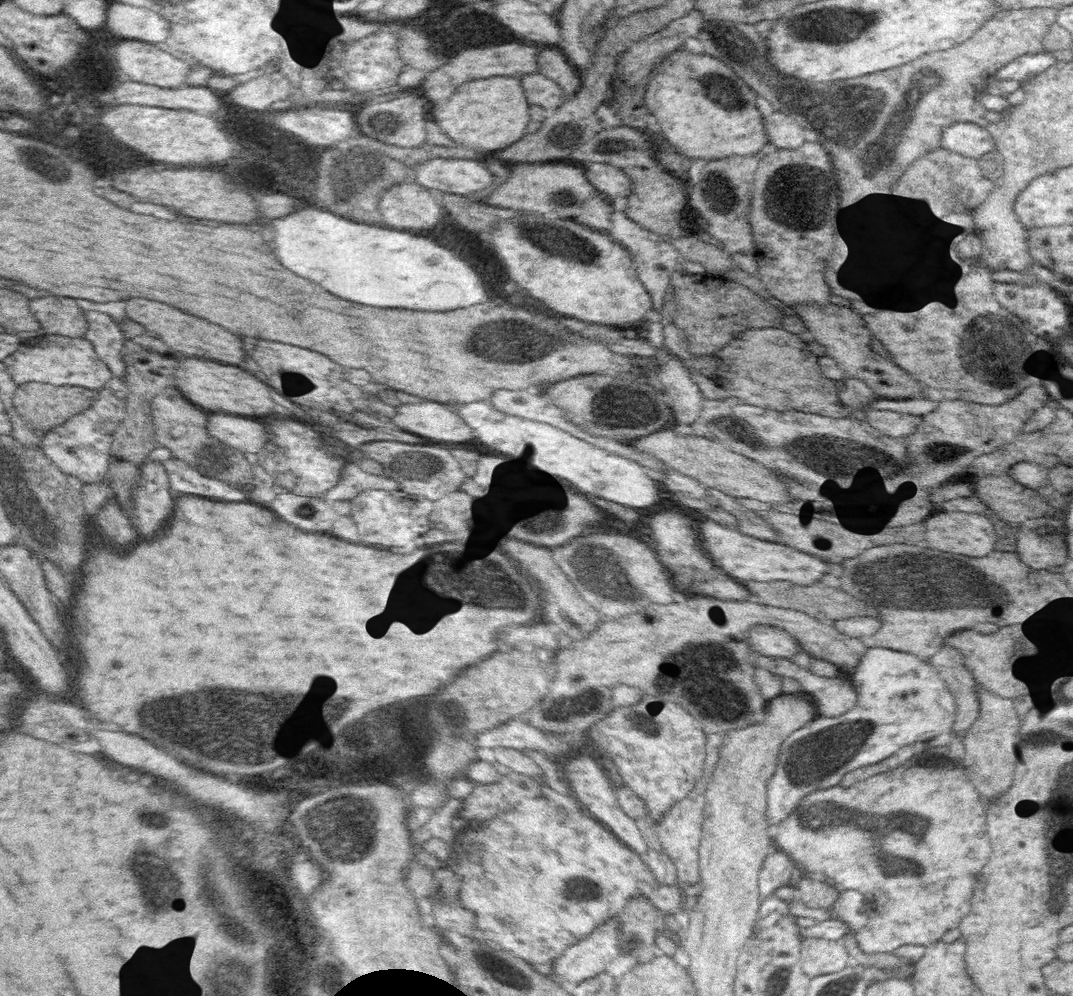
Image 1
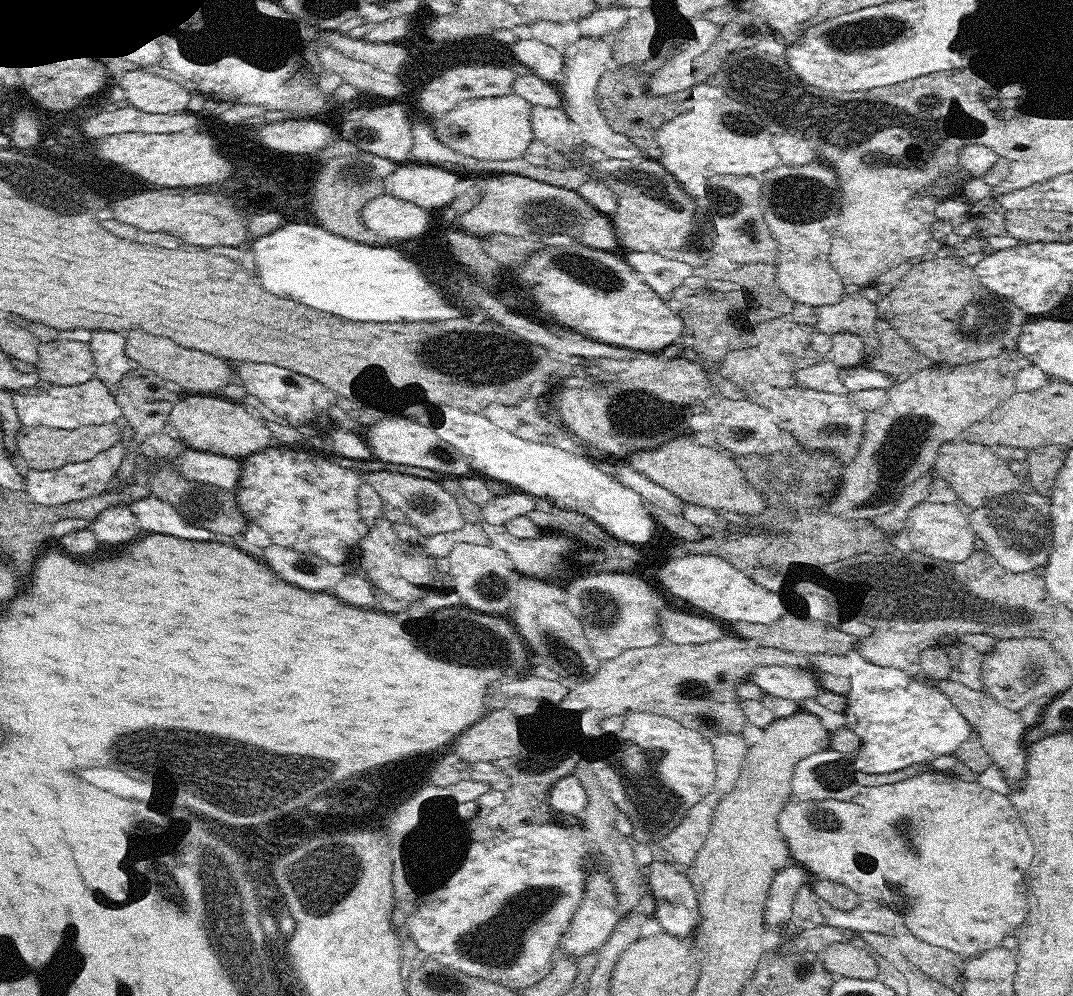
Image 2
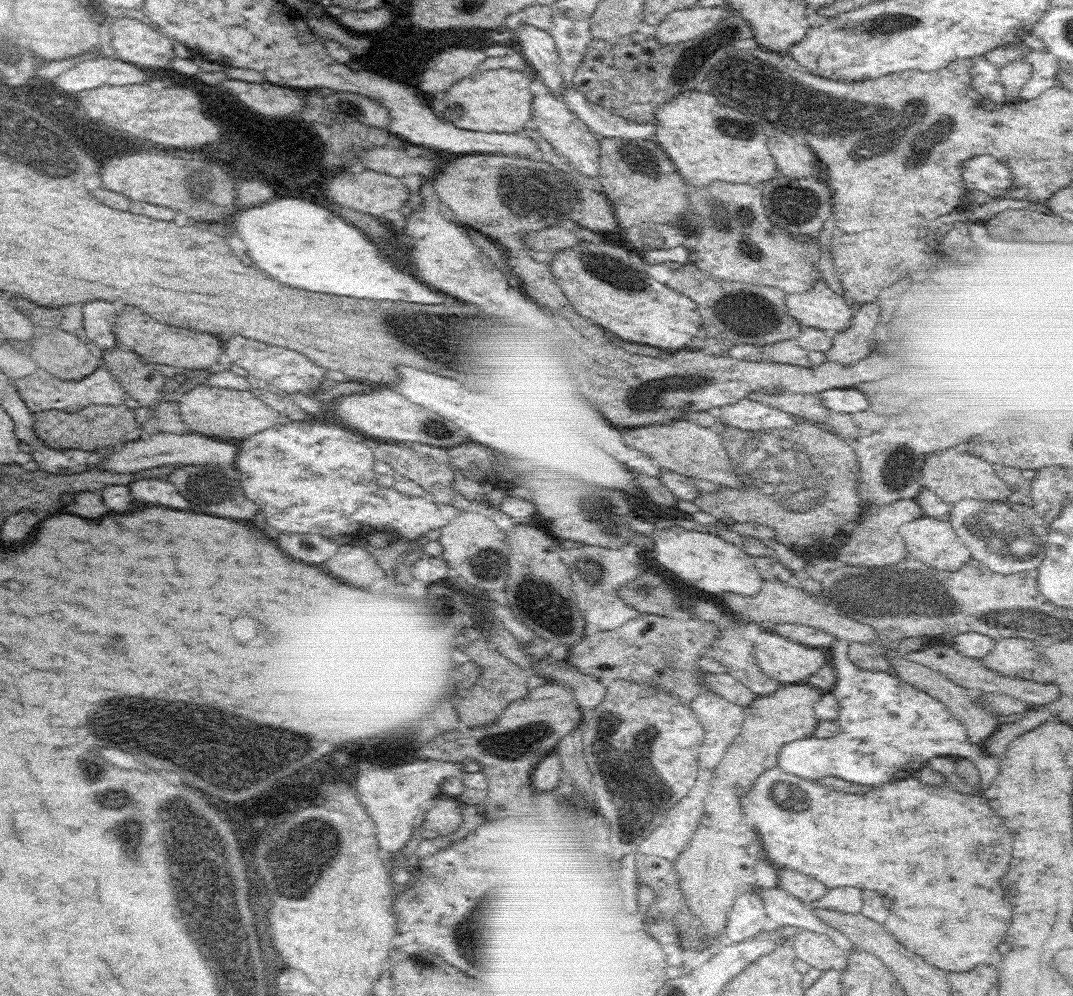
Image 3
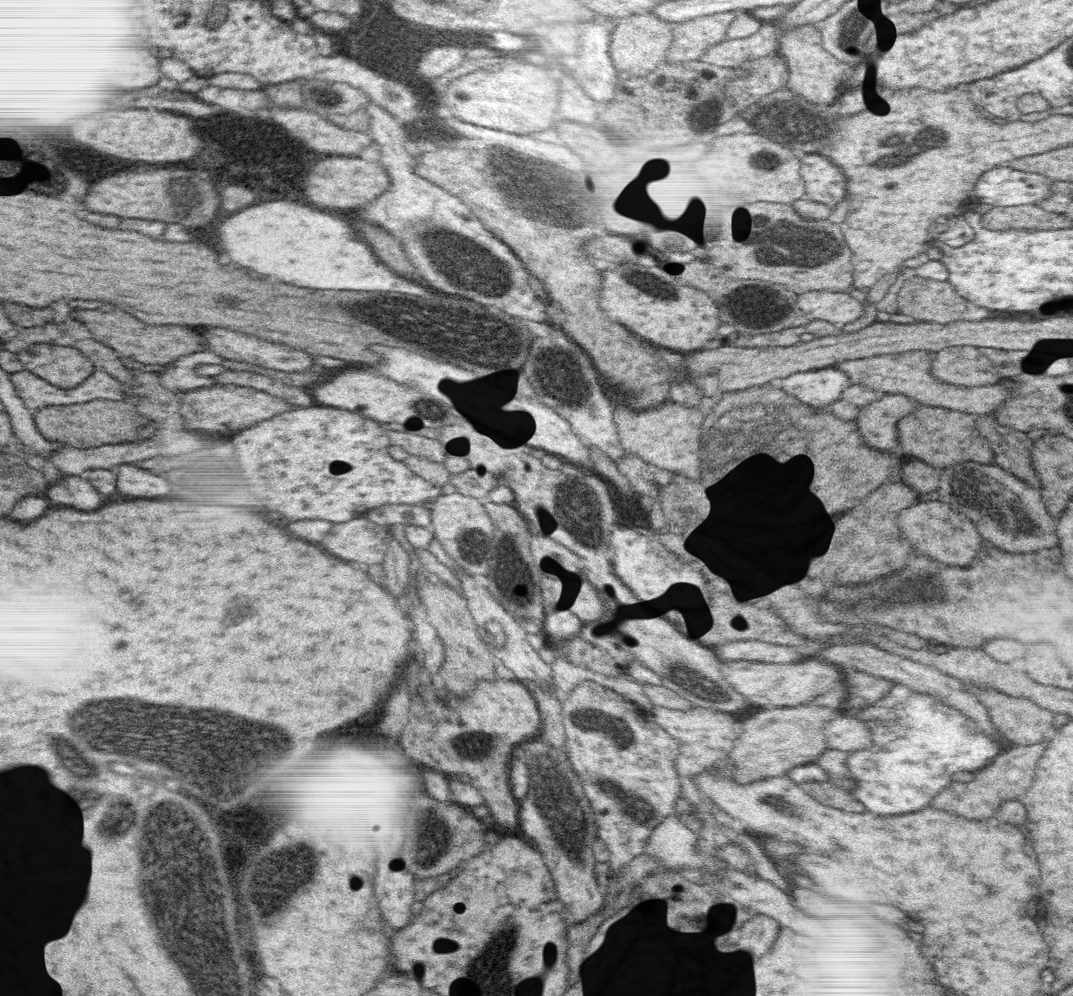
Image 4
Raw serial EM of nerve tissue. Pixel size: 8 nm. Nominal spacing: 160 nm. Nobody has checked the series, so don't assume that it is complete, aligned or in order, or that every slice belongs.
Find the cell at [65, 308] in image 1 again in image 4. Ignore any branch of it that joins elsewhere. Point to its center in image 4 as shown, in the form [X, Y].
[61, 366]

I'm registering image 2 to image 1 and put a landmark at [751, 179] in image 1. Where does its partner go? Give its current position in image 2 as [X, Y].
[755, 184]

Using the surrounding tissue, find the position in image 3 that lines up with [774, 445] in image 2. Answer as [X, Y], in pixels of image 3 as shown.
[779, 436]

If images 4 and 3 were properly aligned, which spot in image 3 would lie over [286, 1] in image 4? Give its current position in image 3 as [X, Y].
[294, 0]

